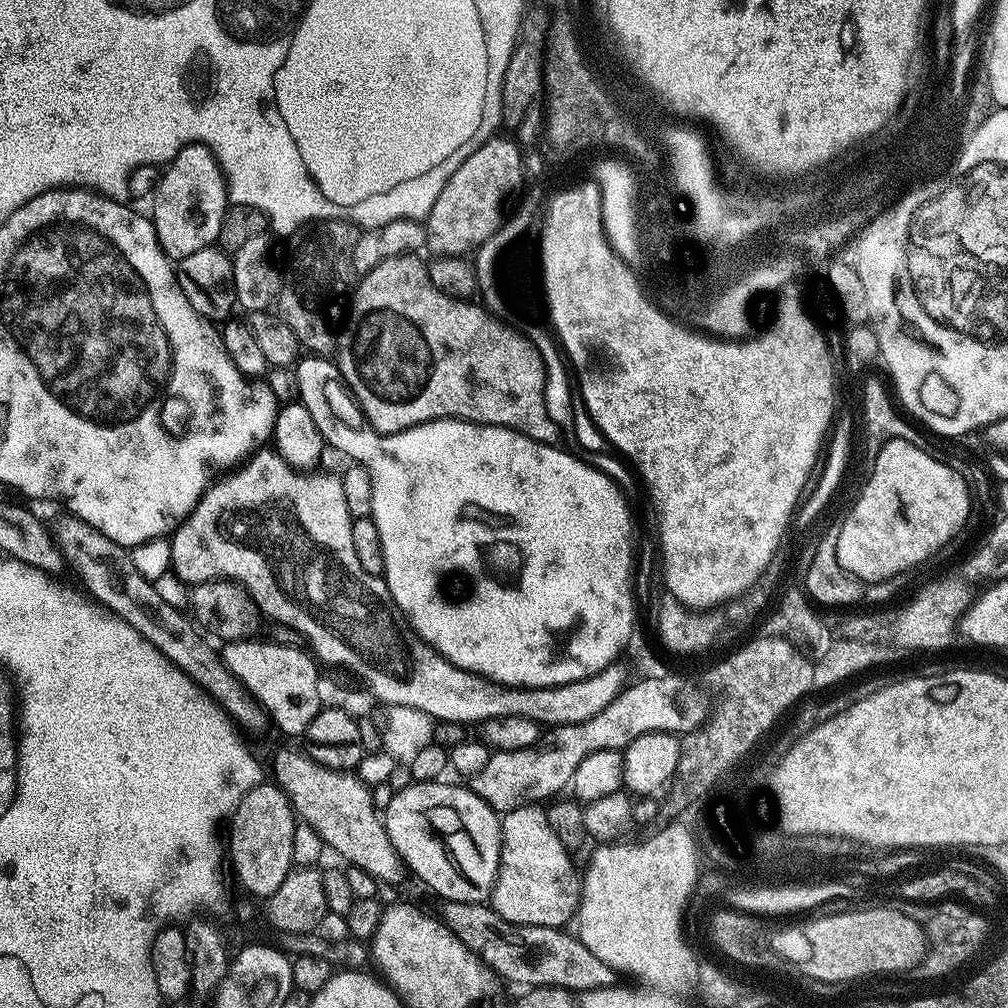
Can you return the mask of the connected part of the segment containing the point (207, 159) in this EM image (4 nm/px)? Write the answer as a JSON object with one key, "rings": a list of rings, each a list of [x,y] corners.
{"rings":[[[187,144],[177,152],[175,158],[169,160],[161,171],[156,191],[150,197],[152,212],[150,219],[162,250],[173,261],[179,262],[186,254],[194,254],[194,250],[211,248],[220,239],[224,215],[229,210],[228,185],[224,183],[224,175],[215,156],[204,144]]]}

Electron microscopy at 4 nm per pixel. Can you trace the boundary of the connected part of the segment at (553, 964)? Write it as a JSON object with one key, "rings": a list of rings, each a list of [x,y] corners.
{"rings":[[[445,900],[442,919],[448,929],[475,956],[479,956],[501,981],[523,986],[552,985],[572,994],[582,994],[591,988],[605,988],[615,983],[612,968],[606,966],[575,935],[568,930],[506,922],[487,903],[471,904]]]}

